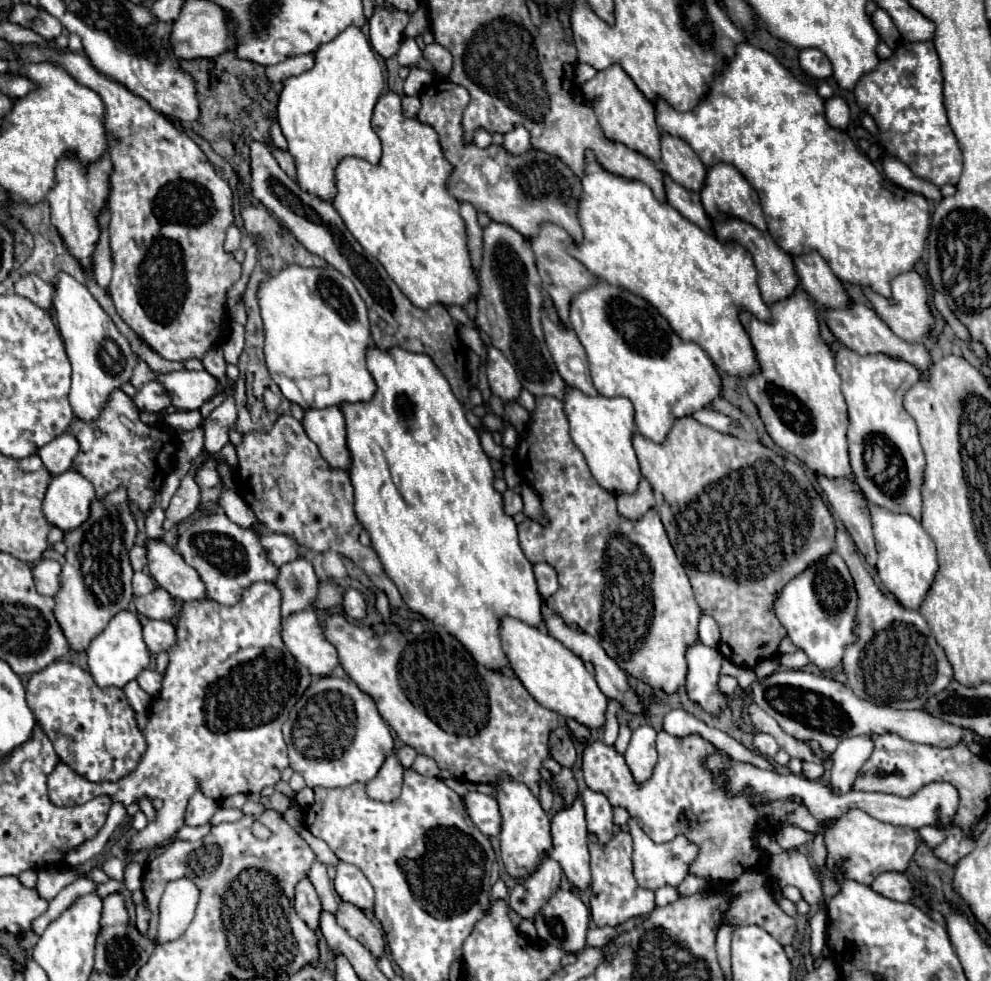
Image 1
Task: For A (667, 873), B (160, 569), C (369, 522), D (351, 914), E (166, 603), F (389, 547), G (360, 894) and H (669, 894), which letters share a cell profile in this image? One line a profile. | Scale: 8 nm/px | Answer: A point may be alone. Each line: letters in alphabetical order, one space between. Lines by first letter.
A
B
C F
D
E
G
H

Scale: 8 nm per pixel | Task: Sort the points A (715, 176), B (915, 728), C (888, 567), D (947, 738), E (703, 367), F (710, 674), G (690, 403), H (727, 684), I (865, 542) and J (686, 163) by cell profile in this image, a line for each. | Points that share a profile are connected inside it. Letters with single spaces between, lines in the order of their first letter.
A
B D
C
E G
F
H
I
J

